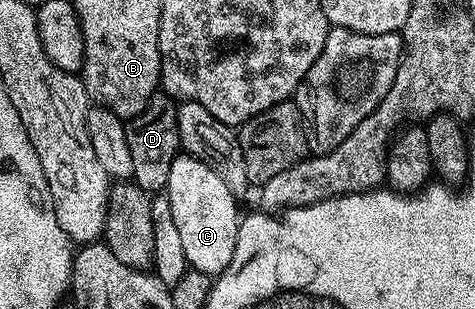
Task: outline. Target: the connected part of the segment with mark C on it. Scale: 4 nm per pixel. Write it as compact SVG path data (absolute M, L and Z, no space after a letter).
M180 153L169 165L169 181L165 188L169 197L169 209L173 209L173 222L185 248L188 268L209 276L216 276L227 268L237 243L237 229L241 210L235 204L236 192L221 181L218 173L196 155Z

